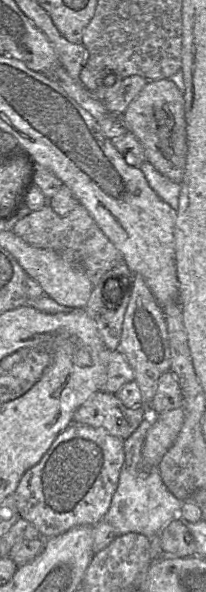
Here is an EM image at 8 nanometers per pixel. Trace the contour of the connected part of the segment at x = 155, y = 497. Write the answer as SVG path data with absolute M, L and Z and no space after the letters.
M154 415L148 416L130 437L124 440L125 461L119 475L117 489L104 516L104 520L112 525L119 535L130 532L139 533L156 542L162 528L173 519L180 519L182 501L178 500L165 486L158 468L144 470L142 464L142 446L147 431L152 426Z

